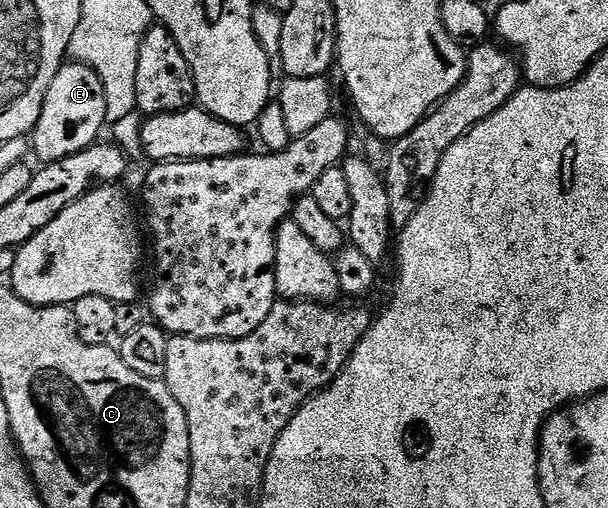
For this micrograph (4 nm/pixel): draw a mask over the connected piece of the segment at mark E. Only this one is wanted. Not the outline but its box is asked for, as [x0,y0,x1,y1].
[30,63,106,163]

